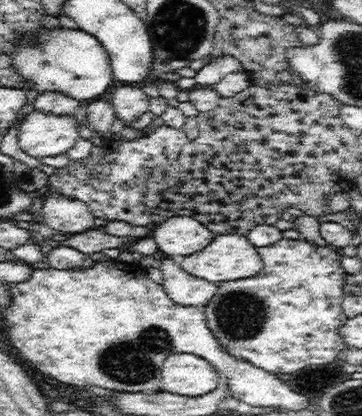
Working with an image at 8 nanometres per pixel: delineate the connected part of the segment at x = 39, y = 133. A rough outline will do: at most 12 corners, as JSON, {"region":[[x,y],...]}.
{"region":[[36,108],[17,137],[32,157],[66,153],[78,142],[73,115]]}

